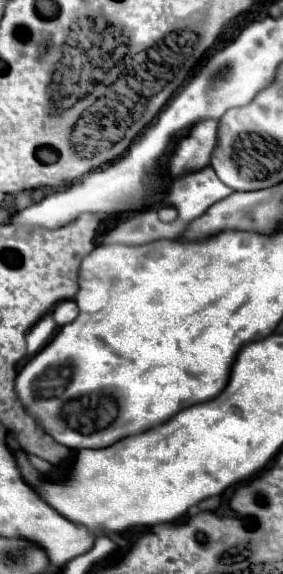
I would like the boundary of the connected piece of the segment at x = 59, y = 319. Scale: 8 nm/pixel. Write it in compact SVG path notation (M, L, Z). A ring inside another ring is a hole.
M61 301L61 303L57 303L57 307L53 309L53 319L55 319L55 323L57 323L59 327L71 323L77 315L79 315L79 307L77 307L75 301Z

